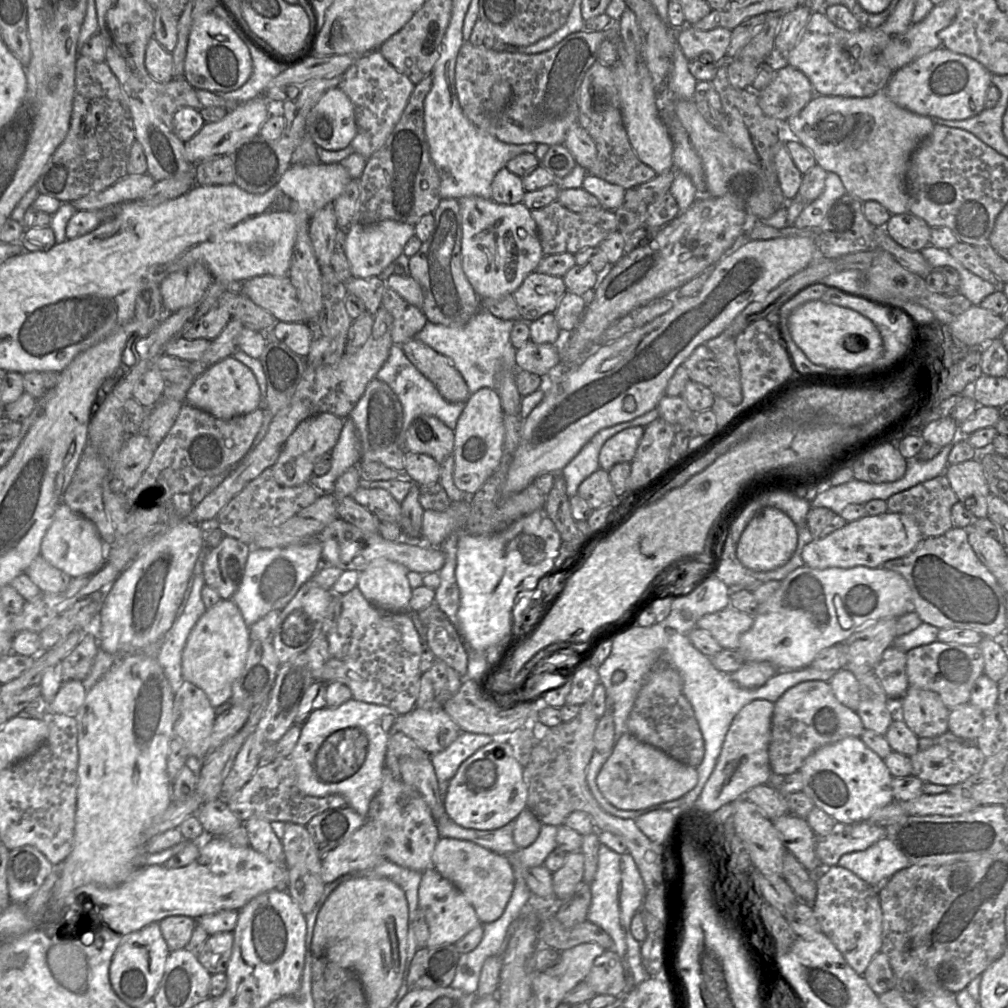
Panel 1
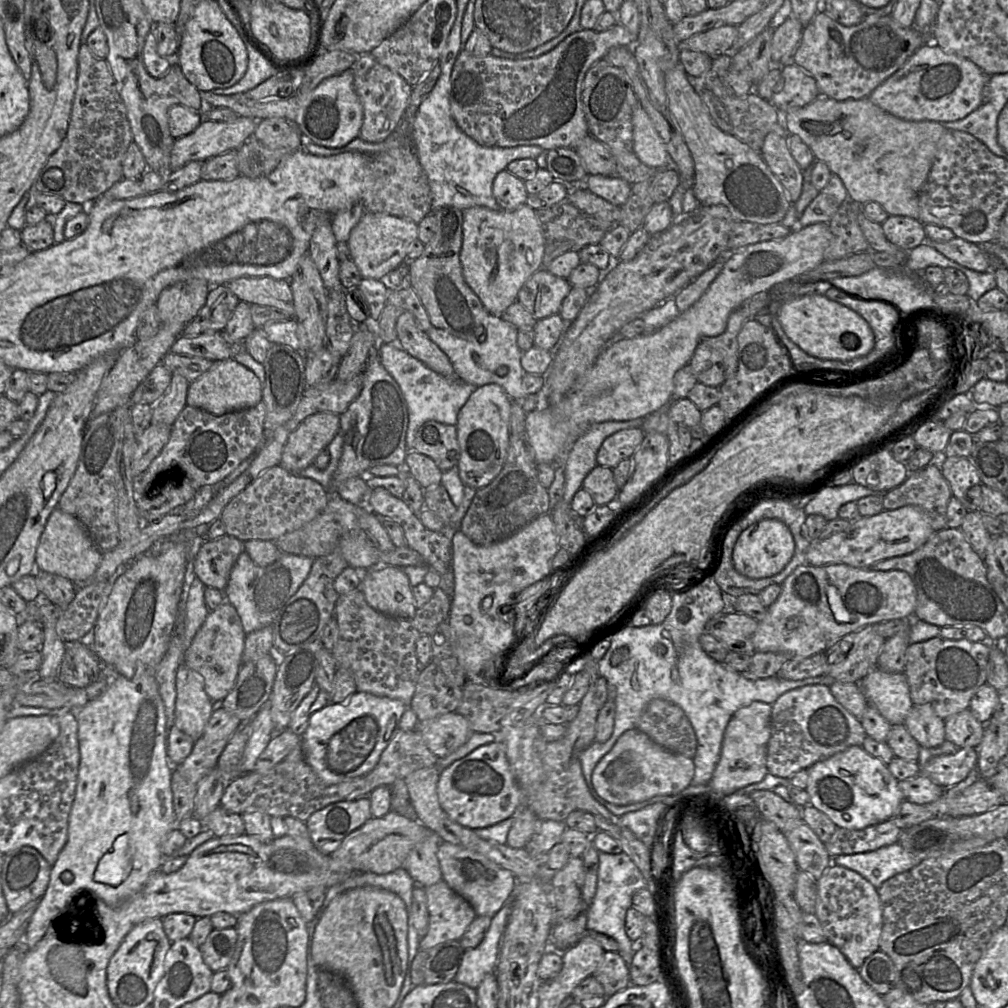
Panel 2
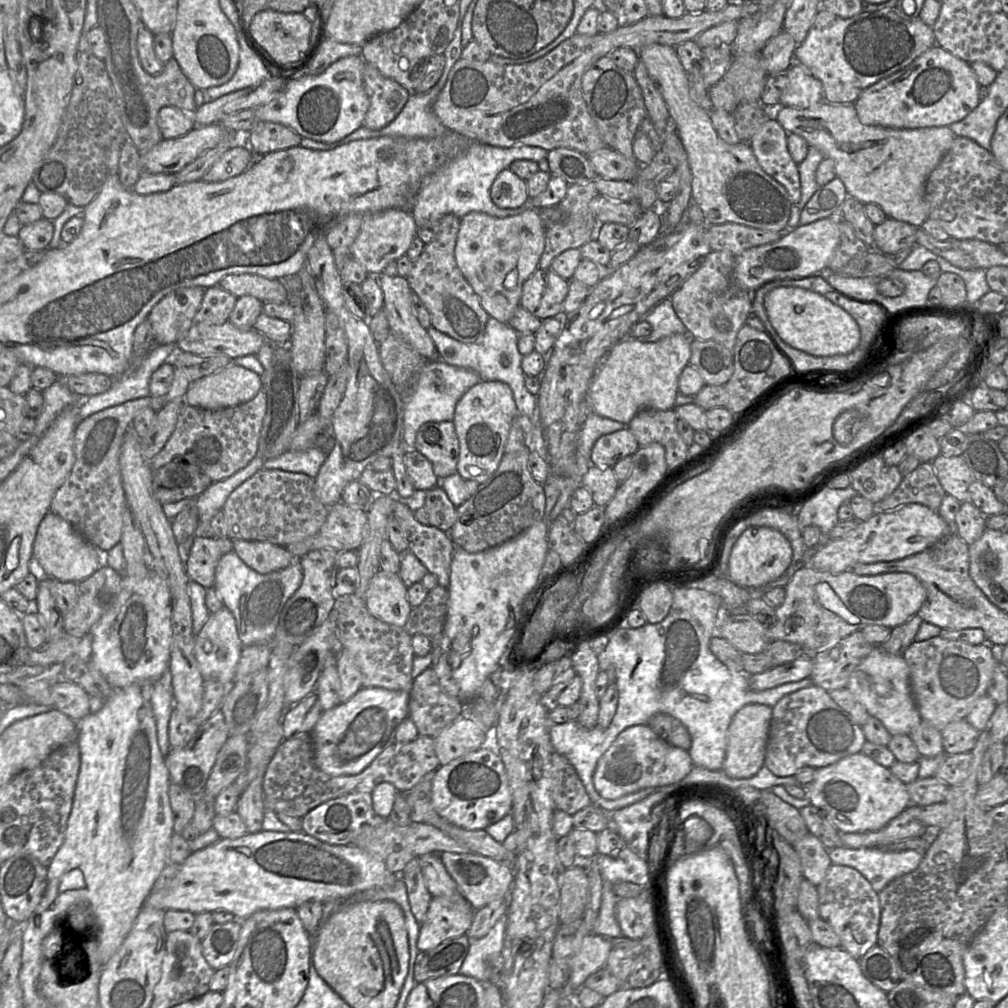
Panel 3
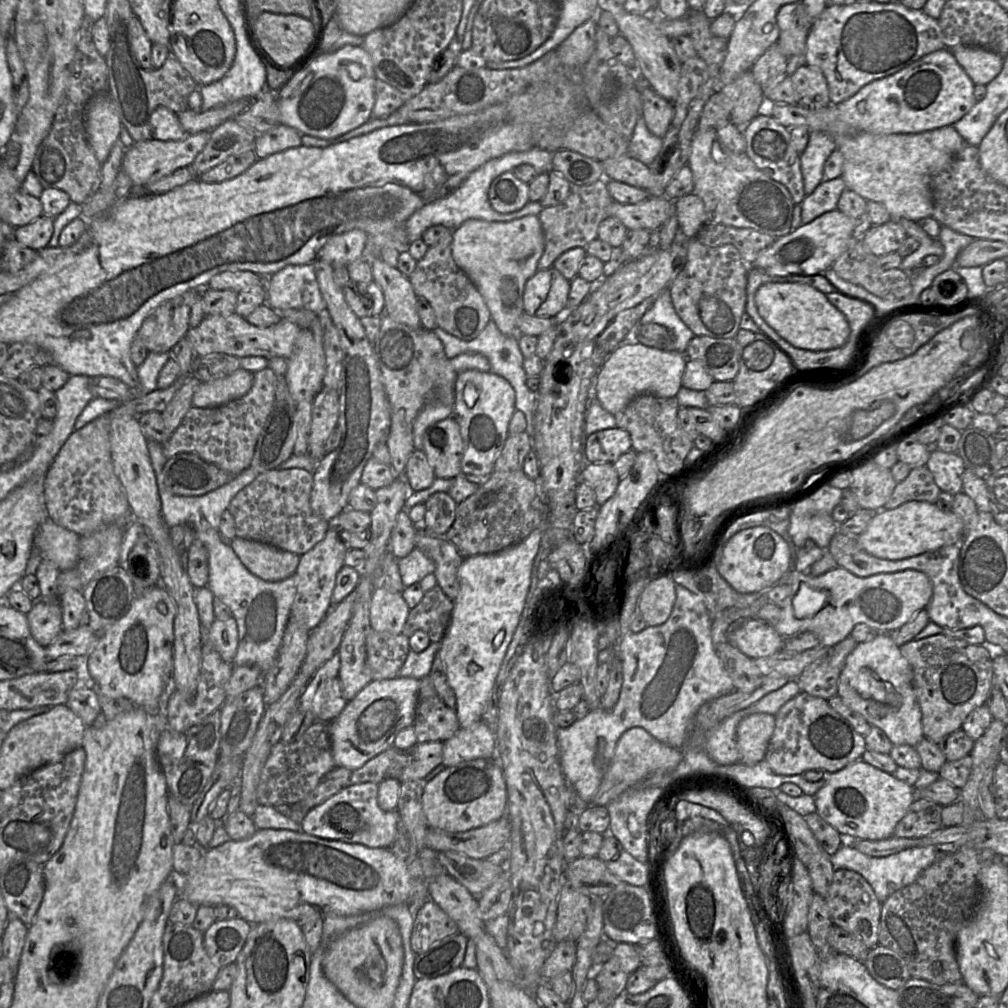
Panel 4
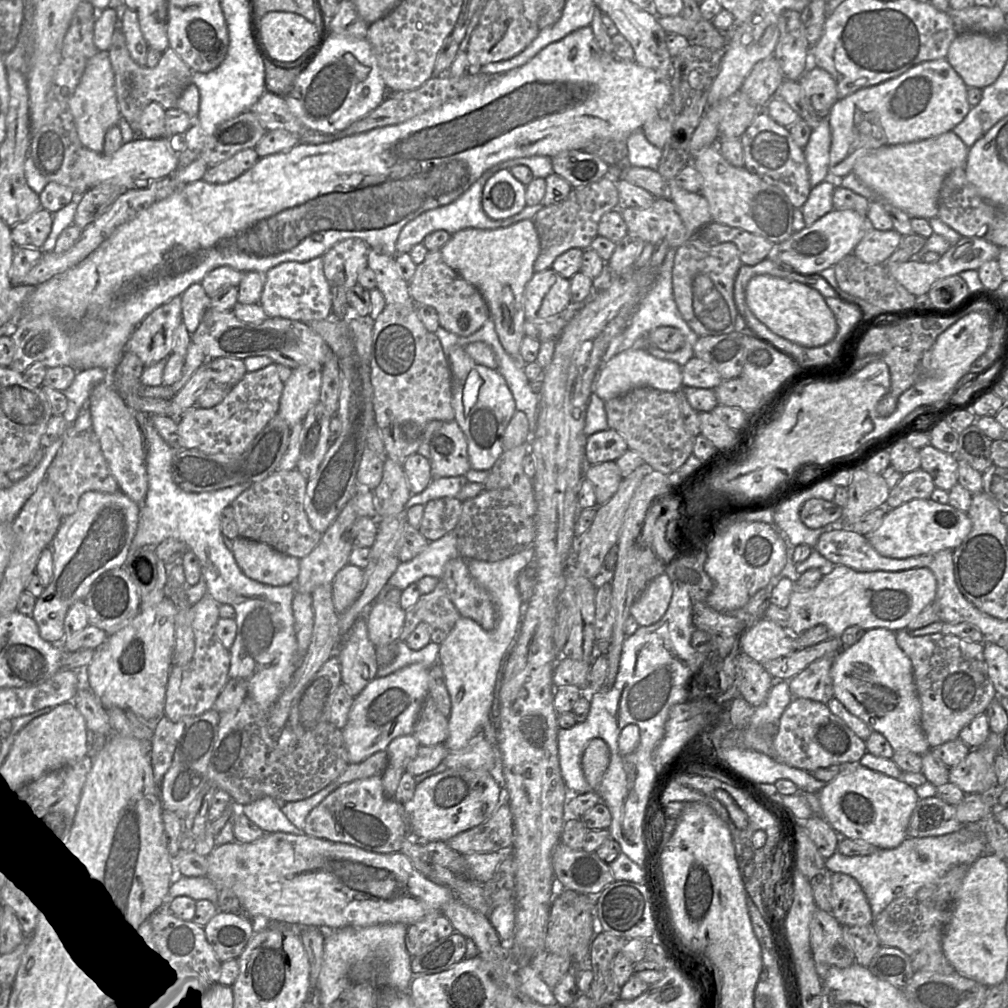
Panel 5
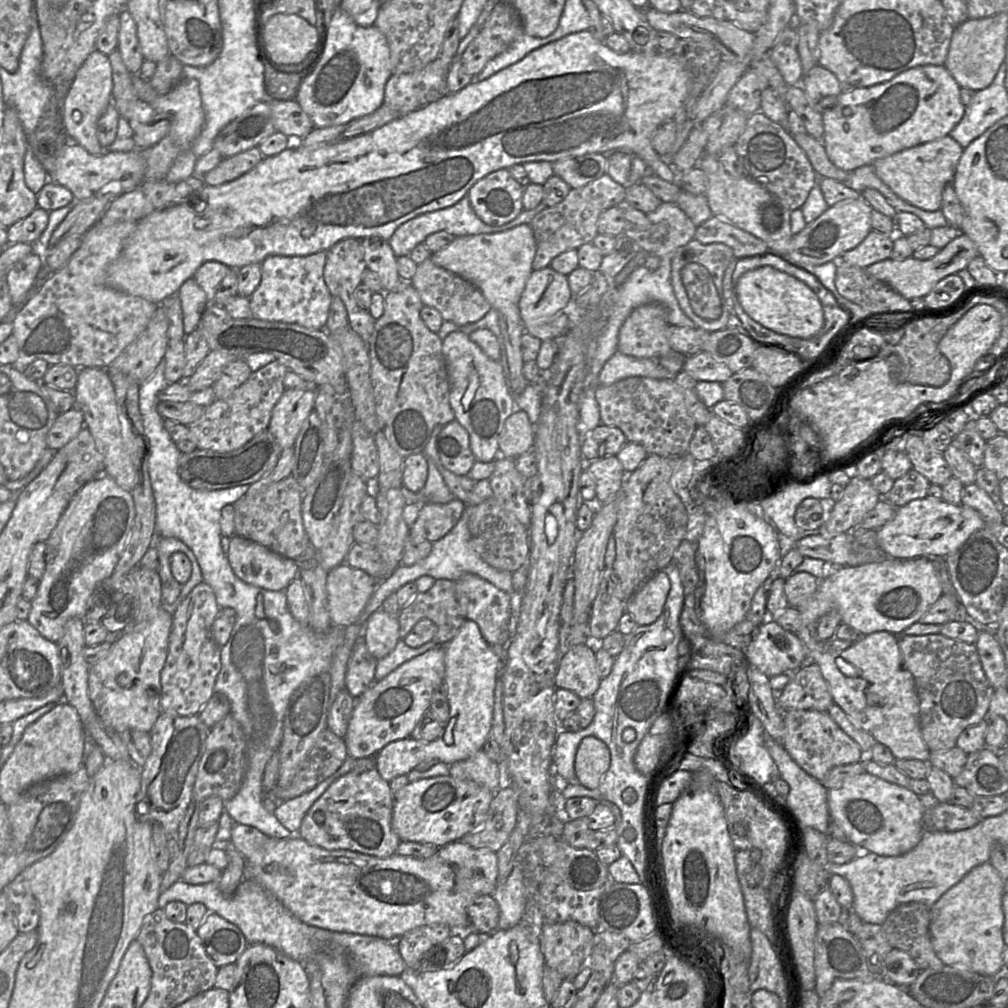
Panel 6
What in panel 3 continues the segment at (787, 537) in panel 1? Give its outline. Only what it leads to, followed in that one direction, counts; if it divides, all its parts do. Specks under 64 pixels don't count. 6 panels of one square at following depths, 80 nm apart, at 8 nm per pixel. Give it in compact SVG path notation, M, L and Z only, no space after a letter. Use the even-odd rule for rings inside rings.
M765 526L749 527L732 547L728 562L728 578L738 586L756 589L782 576L791 561L791 545L781 532Z

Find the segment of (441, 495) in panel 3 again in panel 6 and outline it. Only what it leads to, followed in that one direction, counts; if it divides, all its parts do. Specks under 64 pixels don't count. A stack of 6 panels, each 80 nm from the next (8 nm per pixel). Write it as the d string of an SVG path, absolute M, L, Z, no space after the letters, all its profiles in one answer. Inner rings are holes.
M459 499L439 504L423 503L409 535L434 543L444 537L459 521L466 505Z

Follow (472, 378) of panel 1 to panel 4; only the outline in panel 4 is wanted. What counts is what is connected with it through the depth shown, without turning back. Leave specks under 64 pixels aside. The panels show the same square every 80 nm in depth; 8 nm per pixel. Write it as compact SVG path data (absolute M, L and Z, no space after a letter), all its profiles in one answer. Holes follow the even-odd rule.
M490 320L490 322L486 325L484 330L473 340L471 341L465 341L461 340L443 329L439 328L438 326L433 330L434 334L438 337L438 339L442 342L443 347L444 347L444 352L446 357L451 360L455 358L456 356L463 354L463 353L479 353L484 355L490 362L491 365L491 371L503 378L505 378L510 385L513 387L515 391L515 407L518 411L521 411L524 413L526 417L526 422L527 422L527 428L526 428L526 433L531 439L531 450L532 450L532 439L533 439L533 433L534 433L534 428L535 428L535 413L536 413L536 403L537 403L537 394L532 392L528 386L527 386L527 374L524 370L524 356L522 355L519 347L519 336L507 336L504 335L496 326L496 324Z

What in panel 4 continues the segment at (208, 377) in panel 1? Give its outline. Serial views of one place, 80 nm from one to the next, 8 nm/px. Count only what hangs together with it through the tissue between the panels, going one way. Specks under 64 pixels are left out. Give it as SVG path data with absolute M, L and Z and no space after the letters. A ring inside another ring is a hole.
M238 369L231 375L201 383L192 398L192 406L214 408L244 396L253 385L253 373Z

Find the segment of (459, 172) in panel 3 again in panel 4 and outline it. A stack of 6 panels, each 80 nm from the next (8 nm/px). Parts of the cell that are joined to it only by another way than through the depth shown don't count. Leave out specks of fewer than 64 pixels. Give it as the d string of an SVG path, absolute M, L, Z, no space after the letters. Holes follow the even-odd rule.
M532 148L524 152L511 152L498 158L491 159L473 171L454 191L443 198L424 205L415 211L405 223L407 239L410 243L421 239L422 234L431 226L442 225L450 230L457 229L469 219L479 219L488 222L510 222L528 215L538 216L543 207L540 202L528 202L522 209L502 214L496 212L488 200L488 191L492 181L499 175L509 172L522 164L529 164L535 168L538 174L551 172L553 153L538 148Z

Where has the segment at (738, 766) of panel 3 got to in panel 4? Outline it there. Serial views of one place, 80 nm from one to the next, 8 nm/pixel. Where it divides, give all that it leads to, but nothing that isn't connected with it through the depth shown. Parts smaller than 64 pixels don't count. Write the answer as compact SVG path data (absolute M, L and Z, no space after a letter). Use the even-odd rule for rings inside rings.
M753 713L739 722L737 746L740 763L754 765L765 759L775 725L775 715L768 713Z

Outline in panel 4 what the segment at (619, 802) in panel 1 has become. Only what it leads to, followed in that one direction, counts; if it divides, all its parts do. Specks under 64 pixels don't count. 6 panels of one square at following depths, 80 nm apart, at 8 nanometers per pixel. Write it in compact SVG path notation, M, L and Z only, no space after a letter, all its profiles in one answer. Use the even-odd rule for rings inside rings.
M632 727L619 738L613 759L589 805L607 806L642 779L656 773L671 773L682 759L683 749L665 745L642 727Z

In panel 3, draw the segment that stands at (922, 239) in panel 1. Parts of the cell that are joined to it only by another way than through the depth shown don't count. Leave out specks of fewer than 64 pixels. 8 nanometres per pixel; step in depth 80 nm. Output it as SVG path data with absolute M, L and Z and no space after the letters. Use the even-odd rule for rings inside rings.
M887 218L874 229L874 249L884 255L894 254L916 245L917 228L894 219Z

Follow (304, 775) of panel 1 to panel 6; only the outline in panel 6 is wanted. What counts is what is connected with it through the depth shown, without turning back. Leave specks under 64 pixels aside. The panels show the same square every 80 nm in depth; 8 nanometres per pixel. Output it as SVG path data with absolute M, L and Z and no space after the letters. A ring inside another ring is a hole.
M435 646L390 672L359 697L351 713L343 738L349 757L361 759L375 756L387 744L410 737L424 713L430 709L434 692L444 682L445 646Z

